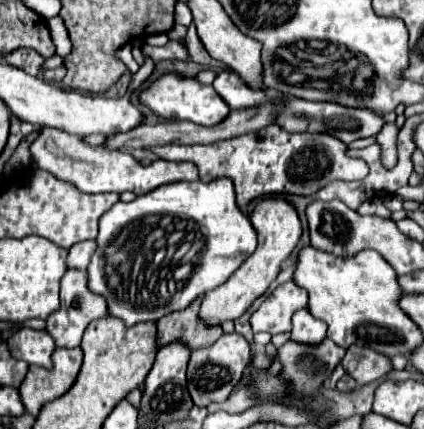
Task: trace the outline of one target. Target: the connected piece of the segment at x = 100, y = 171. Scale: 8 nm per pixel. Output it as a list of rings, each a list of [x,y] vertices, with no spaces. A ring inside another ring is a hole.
[[[44,128],[36,142],[30,146],[32,158],[38,168],[48,170],[62,182],[74,184],[80,192],[98,194],[98,192],[134,192],[136,196],[148,194],[154,188],[170,182],[192,182],[198,180],[198,169],[190,162],[168,162],[156,160],[150,166],[142,166],[132,154],[122,150],[110,150],[106,146],[90,146],[82,136],[68,134],[58,128]]]

